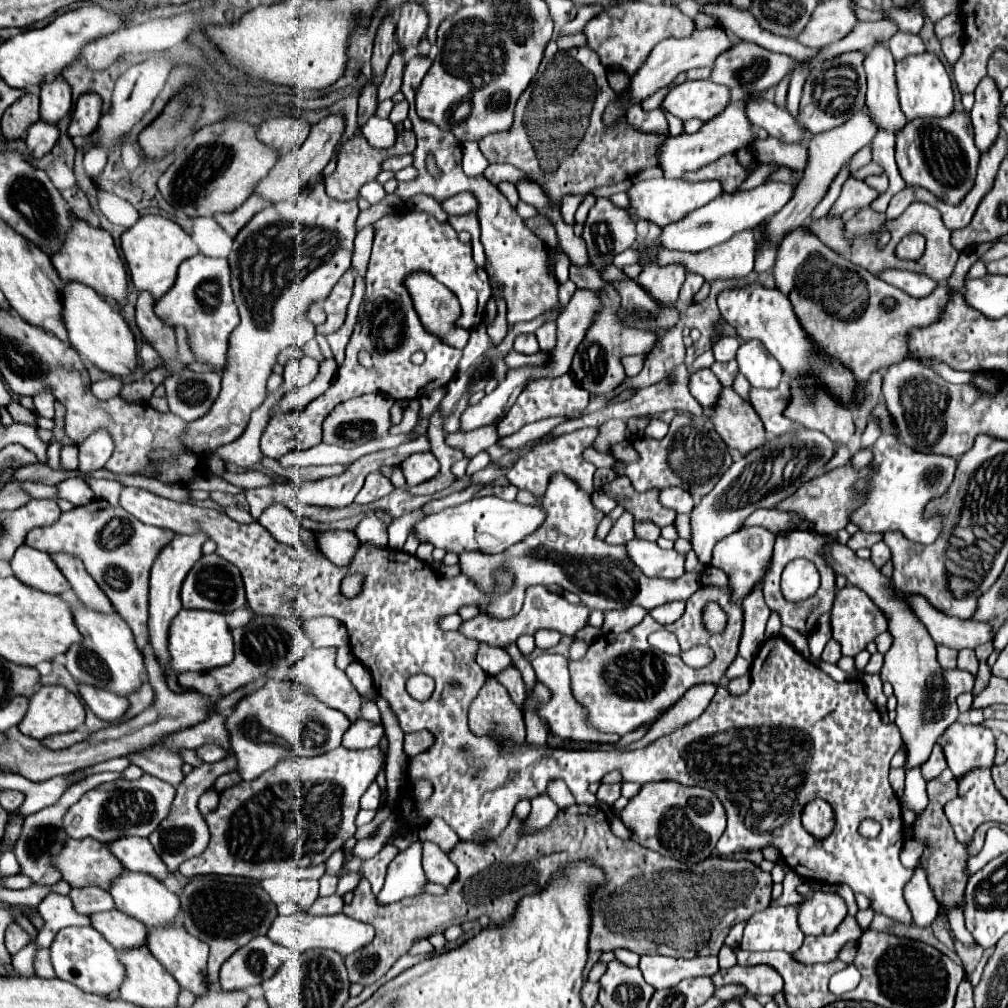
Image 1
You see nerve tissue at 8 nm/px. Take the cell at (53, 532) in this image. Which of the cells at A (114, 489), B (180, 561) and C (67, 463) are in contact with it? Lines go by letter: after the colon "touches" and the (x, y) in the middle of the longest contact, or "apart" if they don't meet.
A: touches (106, 501)
B: touches (148, 588)
C: apart

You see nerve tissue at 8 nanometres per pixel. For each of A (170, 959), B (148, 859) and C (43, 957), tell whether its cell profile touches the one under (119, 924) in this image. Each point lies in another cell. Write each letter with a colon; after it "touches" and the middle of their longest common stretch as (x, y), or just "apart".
A: touches (146, 936)
B: apart
C: apart

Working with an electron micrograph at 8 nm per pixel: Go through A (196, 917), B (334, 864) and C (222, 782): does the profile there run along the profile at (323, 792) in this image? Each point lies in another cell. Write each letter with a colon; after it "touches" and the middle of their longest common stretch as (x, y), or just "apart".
A: touches (209, 874)
B: touches (332, 854)
C: touches (231, 786)

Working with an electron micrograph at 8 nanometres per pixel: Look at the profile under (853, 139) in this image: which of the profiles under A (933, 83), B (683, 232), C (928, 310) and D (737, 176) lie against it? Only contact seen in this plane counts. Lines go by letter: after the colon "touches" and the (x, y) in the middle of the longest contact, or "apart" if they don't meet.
A: apart
B: touches (782, 207)
C: touches (791, 230)
D: apart

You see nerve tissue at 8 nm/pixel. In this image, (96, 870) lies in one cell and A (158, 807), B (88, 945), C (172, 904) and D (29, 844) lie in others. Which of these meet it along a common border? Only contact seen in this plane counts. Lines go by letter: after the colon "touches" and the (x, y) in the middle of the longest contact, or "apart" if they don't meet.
A: touches (90, 837)
B: apart
C: touches (113, 879)
D: touches (52, 857)

